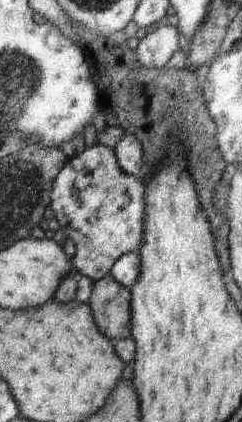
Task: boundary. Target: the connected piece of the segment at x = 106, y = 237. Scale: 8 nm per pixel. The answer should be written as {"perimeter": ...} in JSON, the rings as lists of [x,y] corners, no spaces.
{"perimeter":[[[107,146],[86,148],[82,156],[68,160],[54,179],[50,193],[51,206],[62,232],[74,242],[75,255],[71,258],[72,270],[94,281],[111,274],[113,262],[118,257],[137,251],[143,243],[145,221],[146,184],[138,177],[126,174],[118,164],[114,150]]]}

